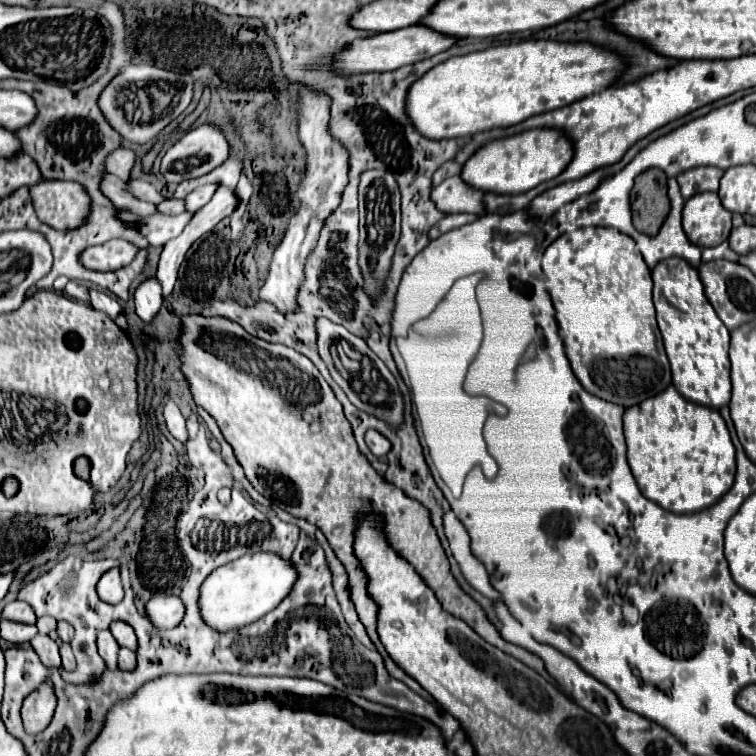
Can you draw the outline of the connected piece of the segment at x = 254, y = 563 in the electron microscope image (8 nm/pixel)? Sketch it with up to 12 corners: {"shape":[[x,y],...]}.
{"shape":[[276,552],[216,568],[202,618],[226,632],[274,610],[298,572]]}

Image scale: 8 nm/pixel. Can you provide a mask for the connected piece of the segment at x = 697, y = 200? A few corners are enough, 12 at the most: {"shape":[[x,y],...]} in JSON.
{"shape":[[716,192],[694,194],[682,212],[690,242],[722,244],[732,230]]}

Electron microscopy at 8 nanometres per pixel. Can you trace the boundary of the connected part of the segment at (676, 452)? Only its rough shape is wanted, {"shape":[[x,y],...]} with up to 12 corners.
{"shape":[[674,386],[624,414],[640,492],[714,506],[736,450],[718,410]]}

